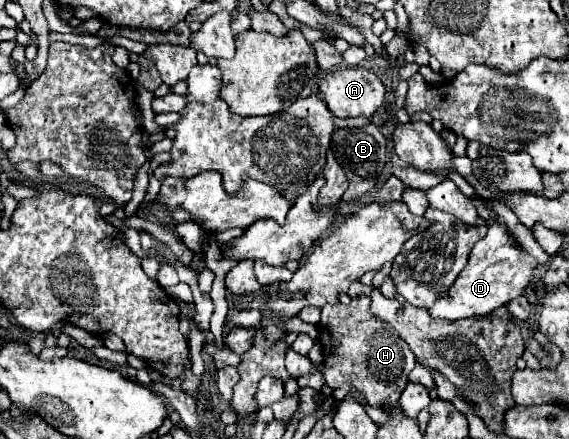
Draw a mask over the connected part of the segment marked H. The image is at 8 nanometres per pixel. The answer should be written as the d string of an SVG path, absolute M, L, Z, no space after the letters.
M359 295L351 299L349 305L335 303L321 309L321 321L317 323L317 329L323 345L323 361L327 365L325 383L332 389L338 389L351 379L351 385L365 395L371 407L385 409L399 401L407 385L407 377L417 365L417 359L397 331L373 317L369 307L371 299Z

